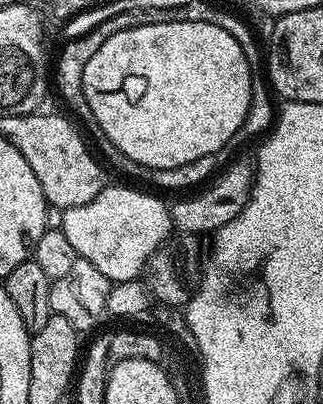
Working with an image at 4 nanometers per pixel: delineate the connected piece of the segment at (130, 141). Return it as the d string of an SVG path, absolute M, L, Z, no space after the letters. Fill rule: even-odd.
M169 22L168 24L144 24L136 28L128 28L124 32L116 32L116 36L108 36L108 40L104 40L100 44L99 50L92 56L92 60L88 60L88 64L84 64L82 69L82 91L86 97L85 109L92 112L92 116L96 116L96 124L100 124L100 128L104 128L104 136L108 136L108 140L112 140L112 144L116 144L116 148L120 148L120 152L124 152L124 156L128 156L128 160L136 160L136 164L147 166L149 170L167 170L168 168L176 168L180 164L188 164L192 160L200 160L209 154L217 155L226 150L228 140L232 140L232 136L236 131L240 130L241 125L248 116L250 93L252 92L252 63L246 59L244 48L240 48L240 44L236 44L236 36L224 32L224 28L220 28L216 24L208 24L207 22Z

